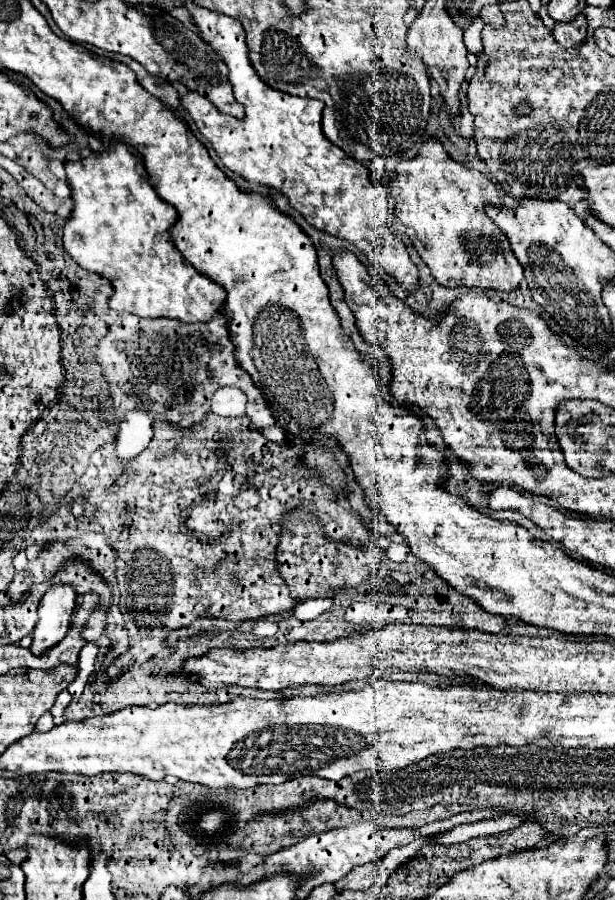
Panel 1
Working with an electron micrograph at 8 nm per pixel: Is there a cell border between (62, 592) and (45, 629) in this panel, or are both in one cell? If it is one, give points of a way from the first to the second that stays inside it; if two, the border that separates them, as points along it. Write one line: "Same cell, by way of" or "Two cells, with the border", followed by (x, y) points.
Same cell, by way of (55, 610)

